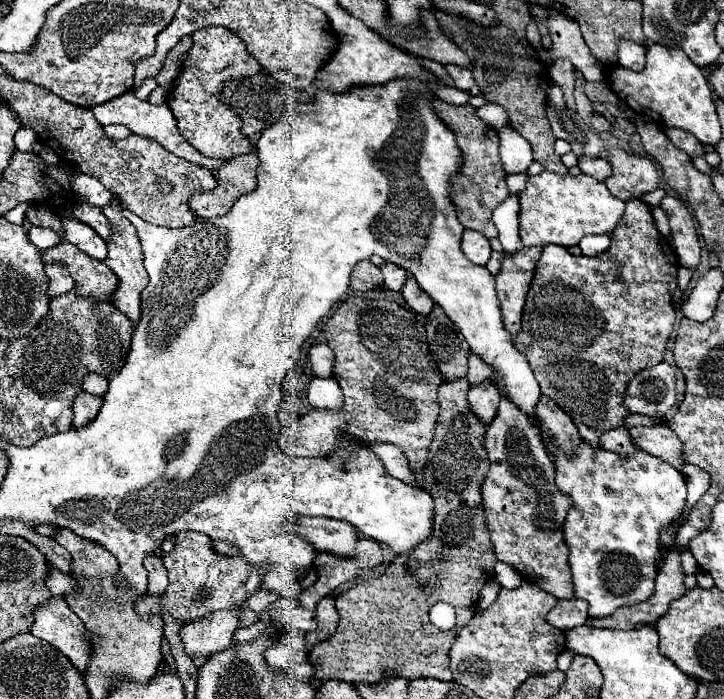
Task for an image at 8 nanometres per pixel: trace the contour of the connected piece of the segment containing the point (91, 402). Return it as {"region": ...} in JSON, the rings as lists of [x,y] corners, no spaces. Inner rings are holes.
{"region":[[[81,392],[77,398],[75,398],[75,418],[73,418],[73,426],[75,428],[83,428],[87,424],[91,424],[89,420],[95,420],[95,414],[99,414],[99,408],[103,404],[103,398],[99,396],[93,396],[93,394],[87,394],[87,392]]]}

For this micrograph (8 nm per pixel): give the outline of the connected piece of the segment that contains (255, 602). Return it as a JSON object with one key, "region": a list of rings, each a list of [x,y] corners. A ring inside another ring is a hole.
{"region":[[[259,590],[259,592],[255,592],[251,598],[247,598],[245,608],[247,608],[247,610],[253,610],[253,612],[263,612],[263,610],[267,610],[269,604],[275,602],[275,600],[277,600],[277,594]]]}

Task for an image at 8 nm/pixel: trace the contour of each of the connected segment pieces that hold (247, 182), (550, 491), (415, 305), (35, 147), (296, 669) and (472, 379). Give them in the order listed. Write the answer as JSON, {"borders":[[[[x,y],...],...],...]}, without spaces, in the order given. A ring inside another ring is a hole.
{"borders":[[[[255,146],[243,156],[227,158],[213,176],[219,186],[211,192],[197,192],[189,200],[189,208],[197,218],[223,216],[241,194],[255,188]]],[[[503,392],[499,412],[487,428],[485,450],[491,470],[485,476],[481,494],[497,558],[517,568],[525,582],[539,584],[559,600],[573,598],[571,570],[567,562],[569,548],[563,540],[563,522],[573,500],[555,484],[555,464],[549,460],[549,454],[541,444],[539,428],[525,412],[519,412]]],[[[413,276],[407,278],[401,294],[403,294],[407,306],[409,306],[413,312],[427,316],[427,314],[433,310],[433,300],[419,288],[419,284],[413,280]]],[[[19,128],[17,130],[17,134],[15,134],[15,146],[19,150],[23,150],[23,152],[35,152],[35,154],[39,154],[41,148],[43,148],[43,144],[39,142],[37,134],[31,128]]],[[[293,630],[285,634],[275,646],[271,646],[263,656],[271,666],[285,670],[291,678],[299,682],[309,682],[313,666],[309,664],[309,650],[305,648],[303,636],[305,632]]],[[[471,354],[469,356],[469,372],[467,372],[469,386],[475,386],[489,378],[491,378],[491,368],[487,368],[487,364],[483,364],[483,360],[479,360],[479,356]]]]}

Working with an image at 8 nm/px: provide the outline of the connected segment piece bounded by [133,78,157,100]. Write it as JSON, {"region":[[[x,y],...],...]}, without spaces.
{"region":[[[147,78],[147,80],[137,88],[137,90],[133,90],[133,94],[135,94],[139,100],[147,100],[155,88],[157,88],[155,78]]]}

